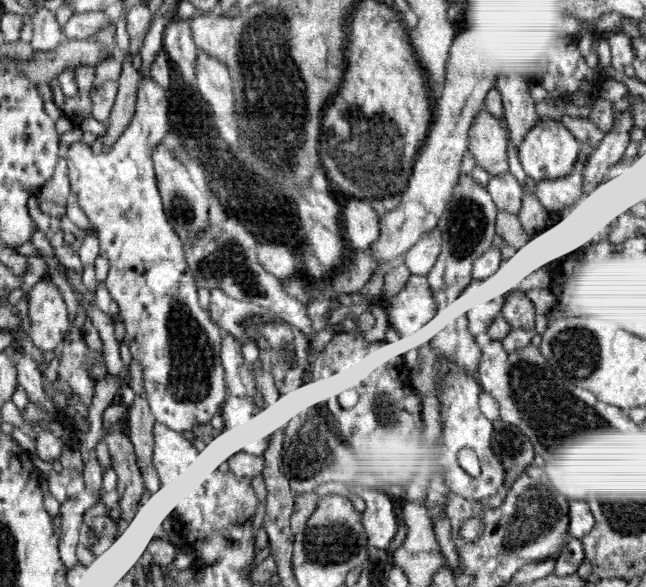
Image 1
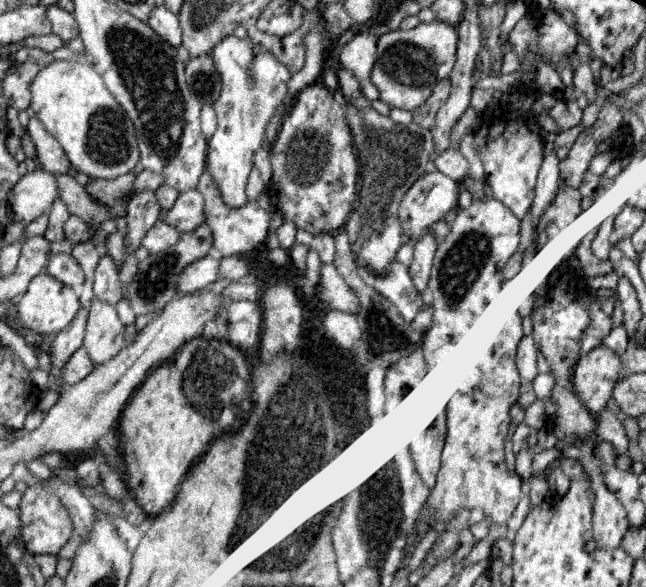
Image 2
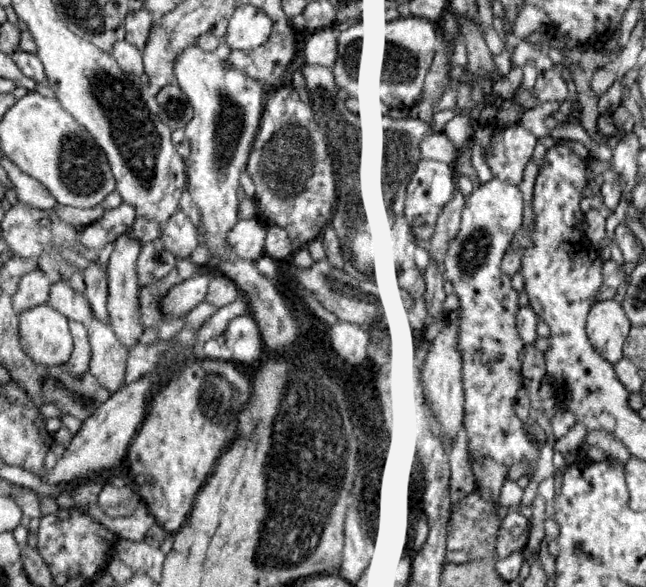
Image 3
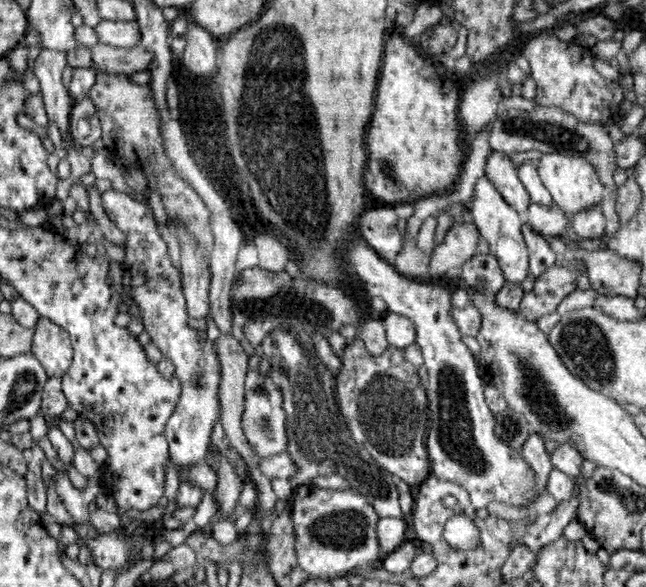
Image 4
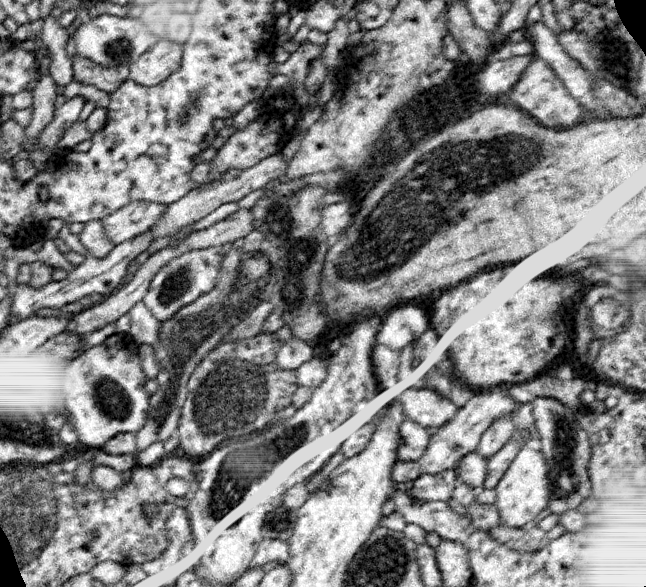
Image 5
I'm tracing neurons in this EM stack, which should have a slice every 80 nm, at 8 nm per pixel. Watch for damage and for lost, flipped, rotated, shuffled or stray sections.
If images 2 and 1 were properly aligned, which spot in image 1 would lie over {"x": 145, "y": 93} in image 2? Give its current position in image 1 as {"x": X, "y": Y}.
{"x": 562, "y": 408}

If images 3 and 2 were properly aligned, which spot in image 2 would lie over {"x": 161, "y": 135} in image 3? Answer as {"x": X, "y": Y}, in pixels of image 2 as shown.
{"x": 186, "y": 109}

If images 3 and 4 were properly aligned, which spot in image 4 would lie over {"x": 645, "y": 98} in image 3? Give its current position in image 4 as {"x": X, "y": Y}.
{"x": 76, "y": 575}

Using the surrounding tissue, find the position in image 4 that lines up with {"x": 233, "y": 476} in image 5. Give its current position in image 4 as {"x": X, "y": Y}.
{"x": 461, "y": 447}

